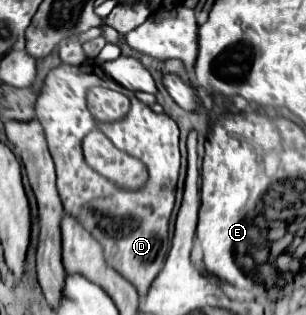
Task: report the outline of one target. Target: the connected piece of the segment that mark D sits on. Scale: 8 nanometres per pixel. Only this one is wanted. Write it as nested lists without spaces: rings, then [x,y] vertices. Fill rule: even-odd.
[[[85,62],[81,66],[61,64],[53,68],[37,98],[37,120],[45,130],[47,146],[57,168],[57,190],[67,214],[77,218],[85,230],[103,246],[105,262],[127,278],[143,296],[153,278],[165,264],[171,242],[167,234],[169,218],[175,204],[175,186],[179,178],[179,128],[167,114],[155,114],[149,106],[141,104],[133,92],[109,78],[101,66]],[[91,86],[105,86],[123,92],[131,98],[131,110],[123,120],[99,124],[101,132],[123,152],[139,158],[147,172],[147,184],[141,190],[125,190],[115,182],[91,172],[83,158],[81,142],[91,132],[91,112],[87,108],[87,92]],[[101,218],[137,218],[137,220],[101,220]]]

